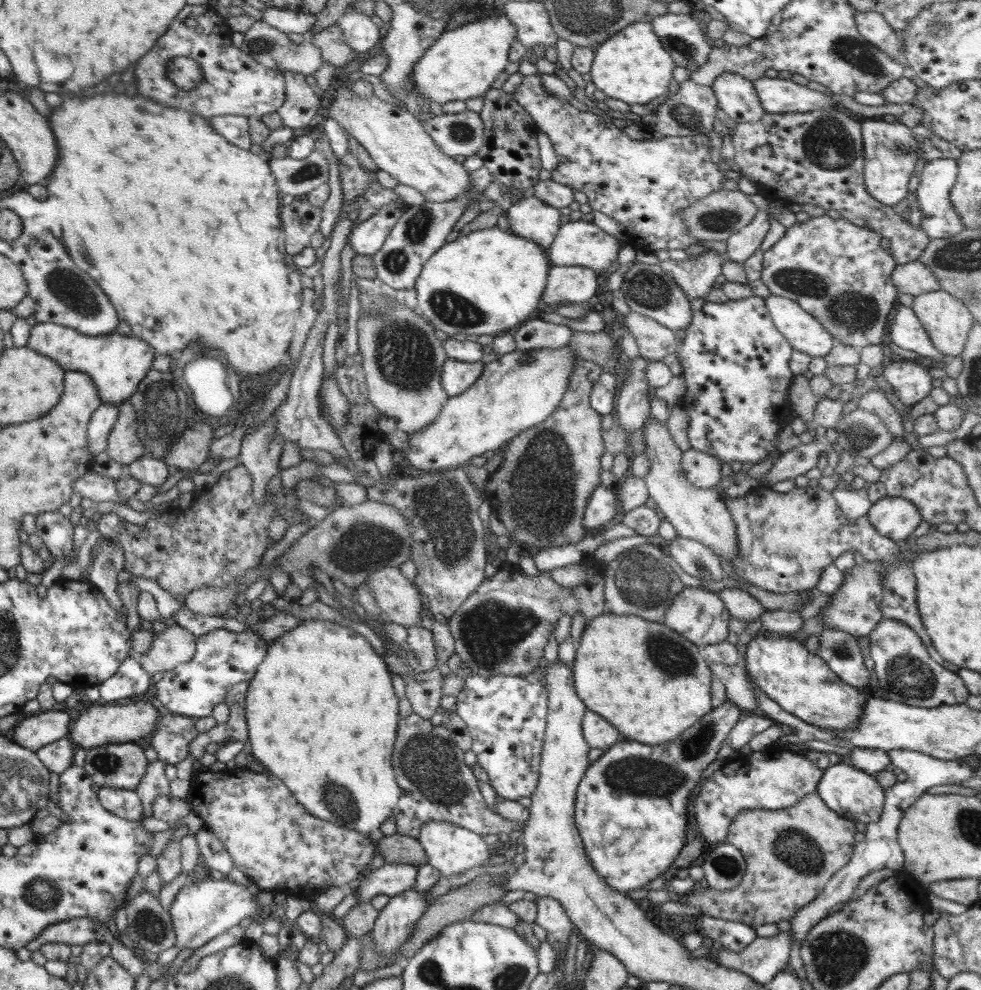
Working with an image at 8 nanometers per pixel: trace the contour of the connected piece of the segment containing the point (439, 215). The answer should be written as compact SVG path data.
M486 166L470 172L472 188L466 196L448 200L448 202L423 202L420 205L408 206L400 220L390 230L384 245L377 254L373 255L373 264L377 277L388 284L390 288L410 290L415 287L416 279L422 272L424 263L434 255L445 243L453 226L460 220L466 210L466 203L474 197L483 194L484 190L493 182L494 176Z

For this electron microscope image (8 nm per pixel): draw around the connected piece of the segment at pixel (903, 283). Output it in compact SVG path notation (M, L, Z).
M916 260L897 264L892 271L891 279L899 293L913 297L941 289L938 277L934 276L924 263Z

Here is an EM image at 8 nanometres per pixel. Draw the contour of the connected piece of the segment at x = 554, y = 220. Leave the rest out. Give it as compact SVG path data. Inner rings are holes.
M536 196L524 197L507 210L511 230L530 238L542 250L548 250L560 228L560 211Z

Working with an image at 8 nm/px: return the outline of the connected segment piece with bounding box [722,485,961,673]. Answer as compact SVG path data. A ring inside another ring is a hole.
M806 485L806 488L794 488L791 492L786 493L773 492L770 487L759 486L751 489L745 496L729 498L724 495L722 499L734 522L736 542L738 542L736 546L738 546L740 557L736 557L734 563L731 564L736 576L742 576L746 583L775 594L803 592L815 588L822 571L829 564L833 564L841 554L856 550L865 562L882 562L886 566L886 569L882 571L881 580L882 601L880 601L880 610L882 618L892 618L906 623L918 634L922 644L927 648L928 655L938 664L954 673L960 671L959 666L950 664L938 654L935 648L932 648L930 638L926 636L926 629L918 612L918 604L916 604L916 578L913 568L900 561L902 557L898 555L899 542L879 534L870 523L867 515L857 520L848 520L840 511L838 502L833 500L831 493L820 486L812 488L812 486Z

